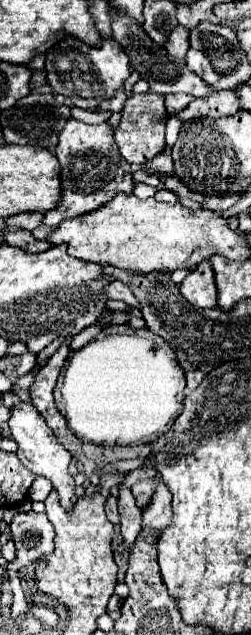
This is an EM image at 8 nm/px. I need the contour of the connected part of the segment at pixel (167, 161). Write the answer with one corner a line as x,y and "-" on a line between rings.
163,150
161,154
157,154
157,158
153,158
153,162
147,162
145,168
151,172
159,172
159,174
171,174
173,170
171,150

